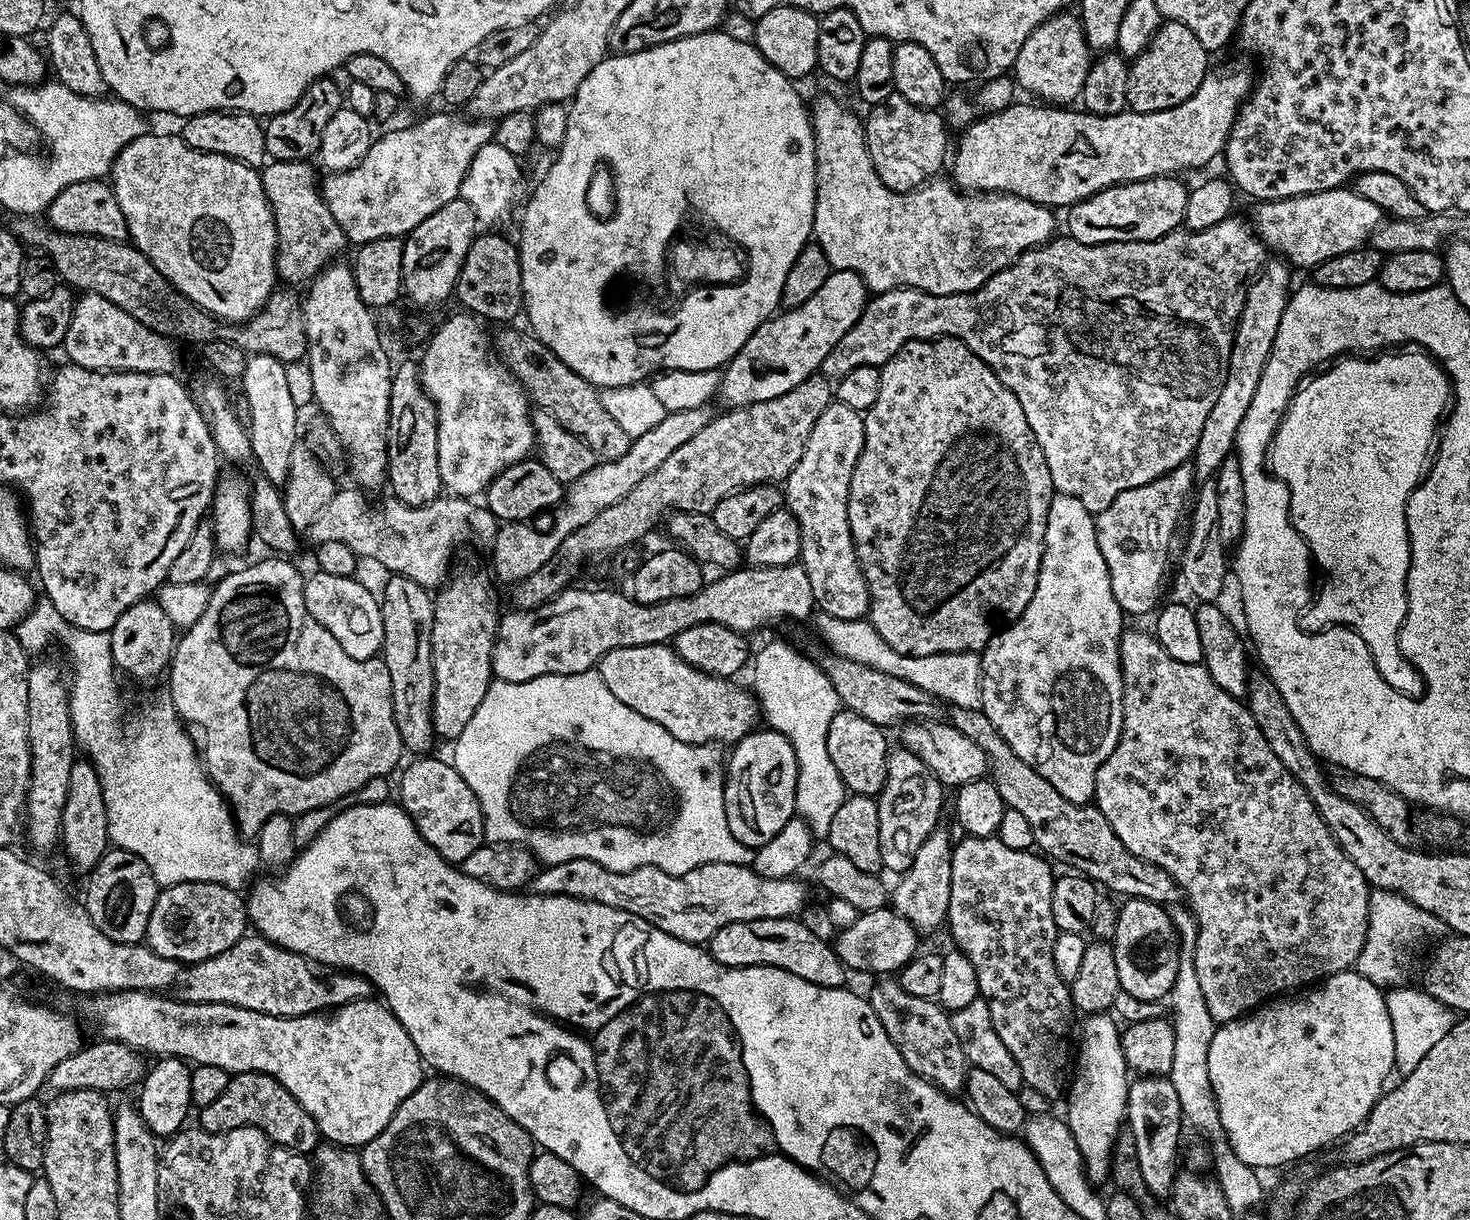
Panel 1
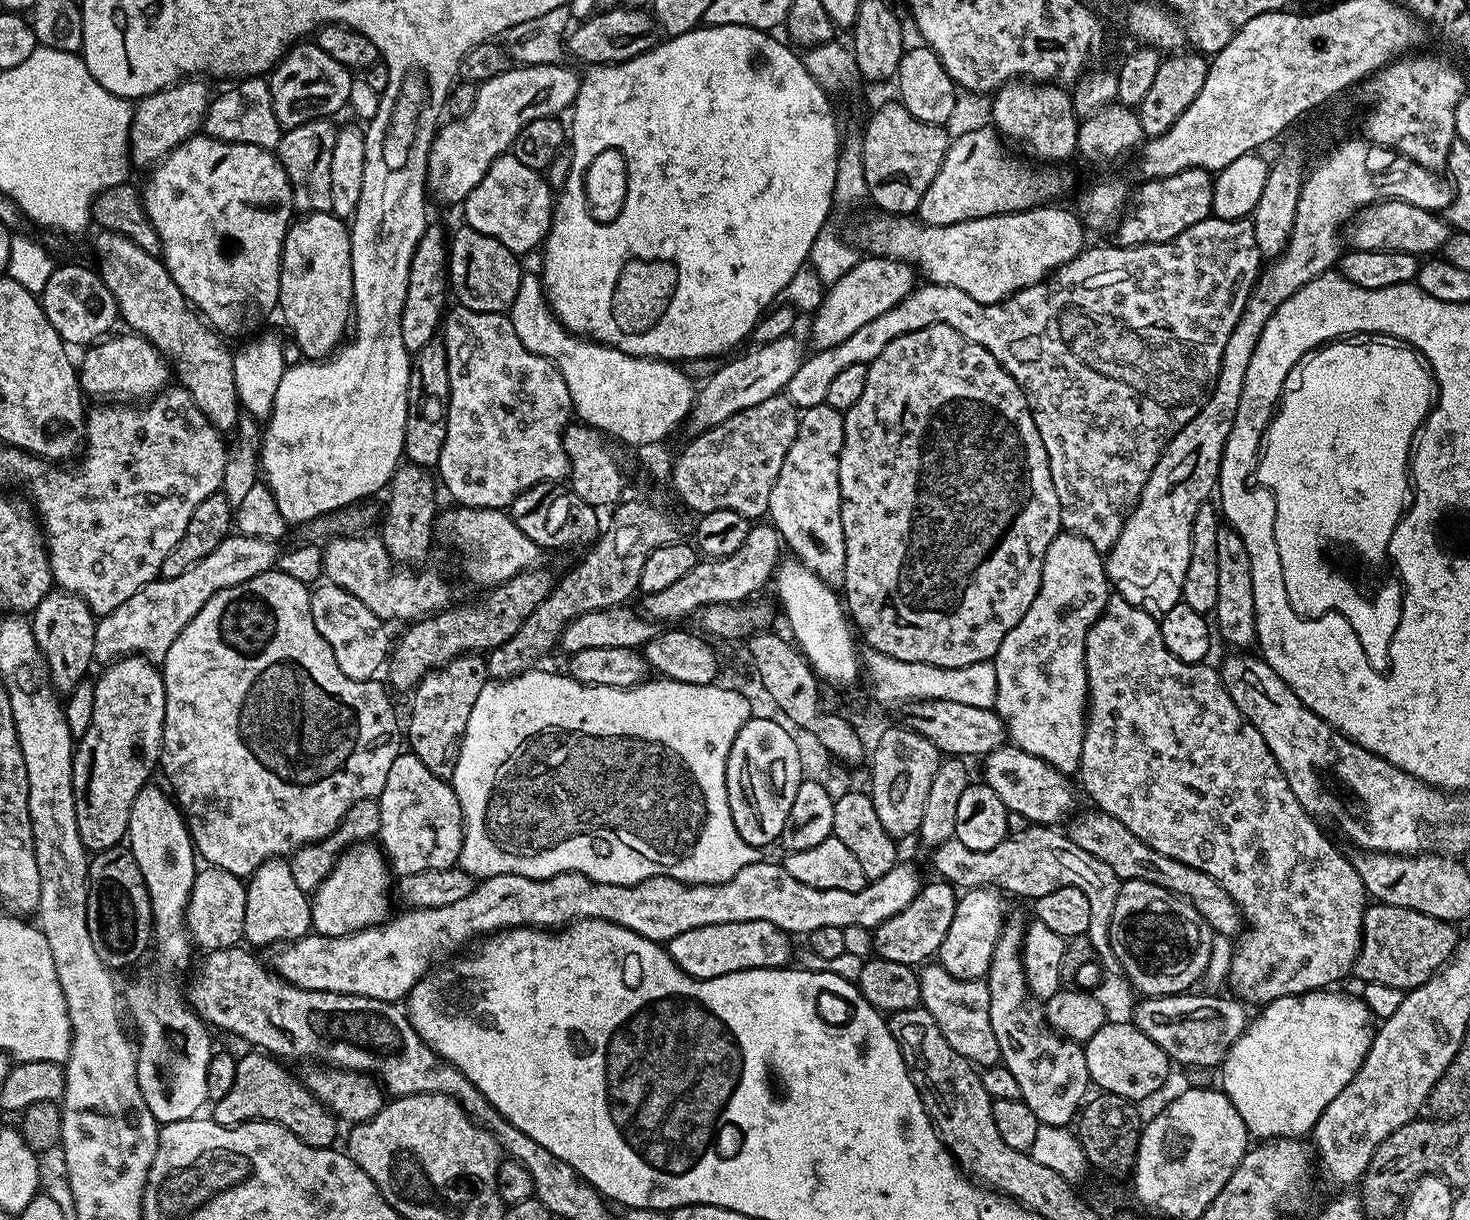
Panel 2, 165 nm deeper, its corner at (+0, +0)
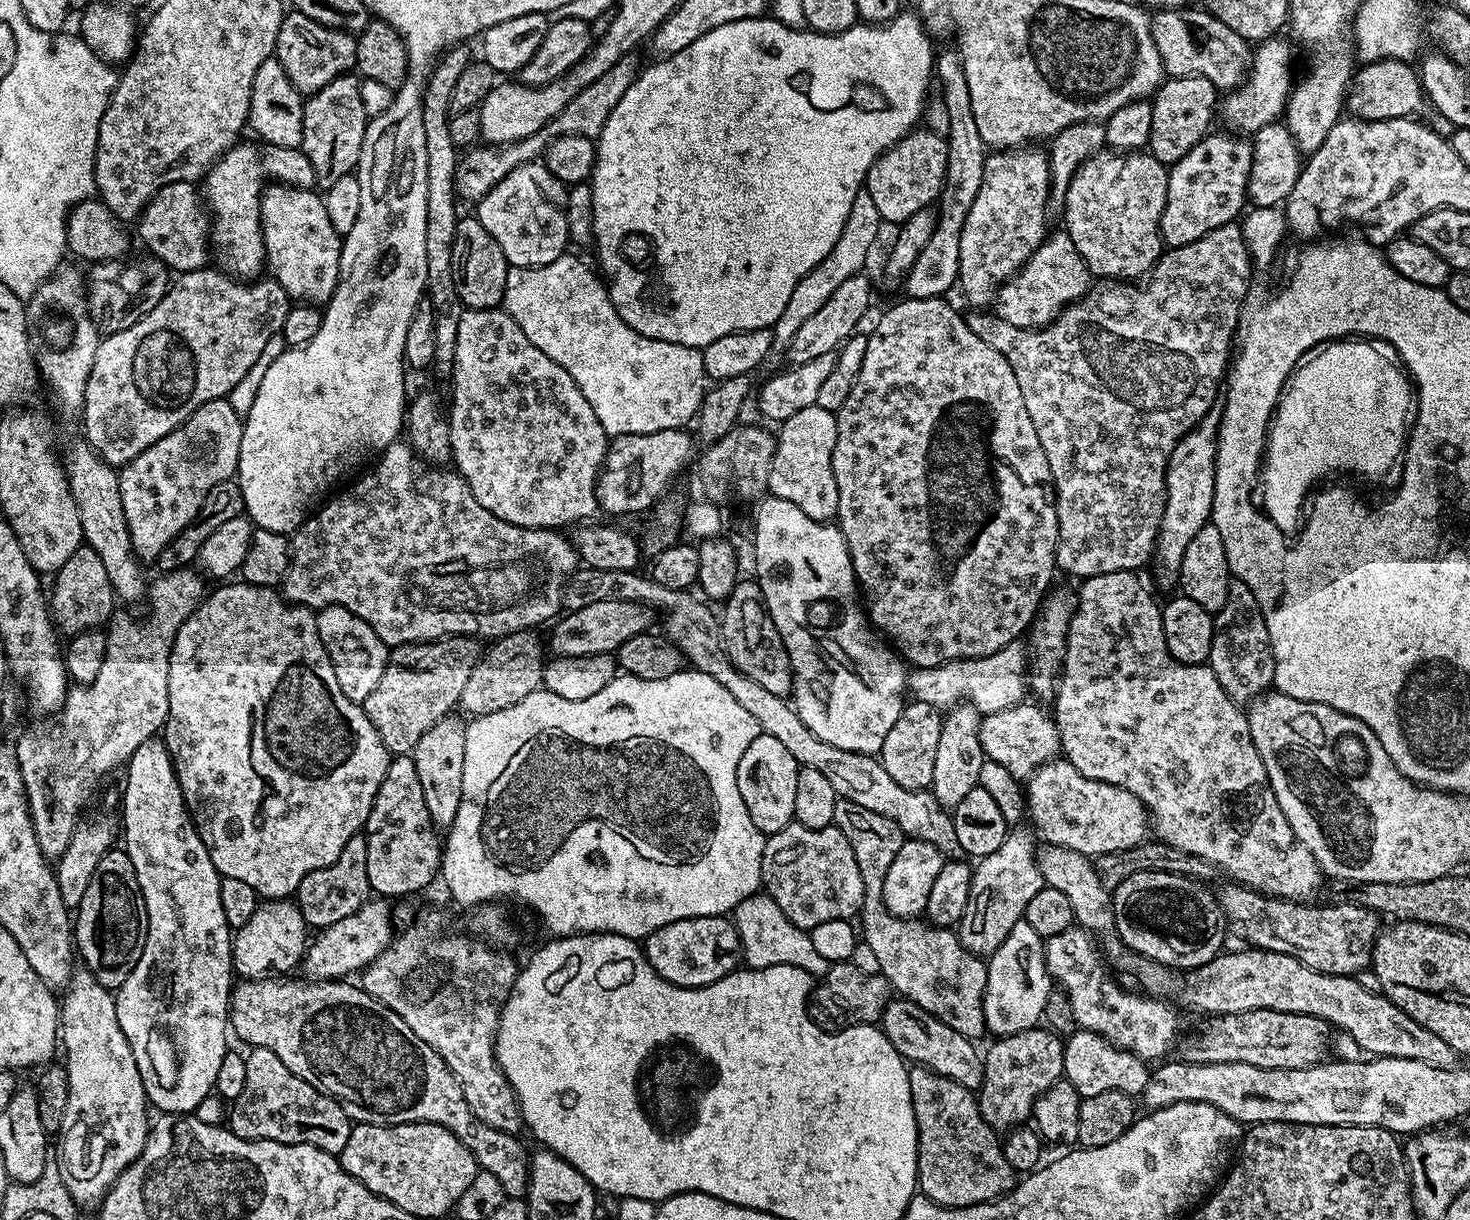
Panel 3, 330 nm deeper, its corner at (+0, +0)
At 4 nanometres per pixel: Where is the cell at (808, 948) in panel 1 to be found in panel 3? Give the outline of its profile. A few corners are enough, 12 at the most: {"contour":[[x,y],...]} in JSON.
{"contour":[[727,915],[670,922],[642,941],[666,982],[701,988],[742,964]]}

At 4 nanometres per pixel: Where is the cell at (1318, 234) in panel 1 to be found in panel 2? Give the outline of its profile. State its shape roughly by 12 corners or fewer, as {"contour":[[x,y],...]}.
{"contour":[[1382,200],[1347,221],[1358,250],[1428,258],[1448,241],[1443,215]]}

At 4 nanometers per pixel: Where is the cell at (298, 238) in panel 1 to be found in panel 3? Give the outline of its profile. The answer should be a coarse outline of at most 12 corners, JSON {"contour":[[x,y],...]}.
{"contour":[[361,77],[307,97],[300,149],[327,190],[353,175],[369,117]]}

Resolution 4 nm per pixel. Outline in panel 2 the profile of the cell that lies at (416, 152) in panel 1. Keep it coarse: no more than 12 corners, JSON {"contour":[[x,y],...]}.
{"contour":[[509,66],[428,152],[427,191],[463,205],[534,118],[559,117],[582,76]]}

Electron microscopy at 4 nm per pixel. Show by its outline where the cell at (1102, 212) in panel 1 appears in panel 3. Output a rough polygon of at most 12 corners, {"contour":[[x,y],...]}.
{"contour":[[1209,134],[1168,168],[1168,248],[1249,203],[1253,141]]}

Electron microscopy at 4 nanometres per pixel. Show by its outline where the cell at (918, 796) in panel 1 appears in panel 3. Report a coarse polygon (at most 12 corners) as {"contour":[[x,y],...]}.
{"contour":[[905,703],[878,753],[906,790],[928,790],[944,721]]}

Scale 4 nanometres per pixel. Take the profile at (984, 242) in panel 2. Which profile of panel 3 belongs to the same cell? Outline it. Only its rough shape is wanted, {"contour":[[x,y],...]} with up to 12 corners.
{"contour":[[1068,233],[1040,243],[994,314],[1045,328],[1094,277]]}

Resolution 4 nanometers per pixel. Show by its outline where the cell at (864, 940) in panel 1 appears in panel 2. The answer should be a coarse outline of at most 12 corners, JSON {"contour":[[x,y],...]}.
{"contour":[[925,883],[874,929],[879,959],[920,966],[939,953],[958,892]]}

